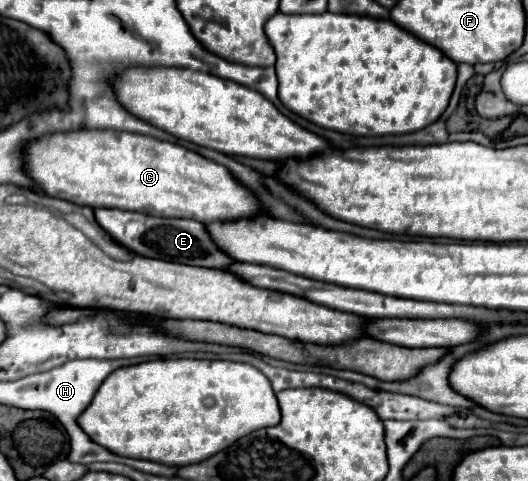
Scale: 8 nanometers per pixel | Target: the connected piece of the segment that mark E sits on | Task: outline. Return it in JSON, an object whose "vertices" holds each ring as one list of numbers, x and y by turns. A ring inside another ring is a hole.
{"vertices":[[95,208,95,218,99,226,111,234,113,240,147,258,159,258,159,260,169,260,189,266,205,266,205,268,223,268,233,262,227,254,223,254,215,246,205,226,197,220,157,218,157,216,149,216,141,212,125,212,117,208]]}

